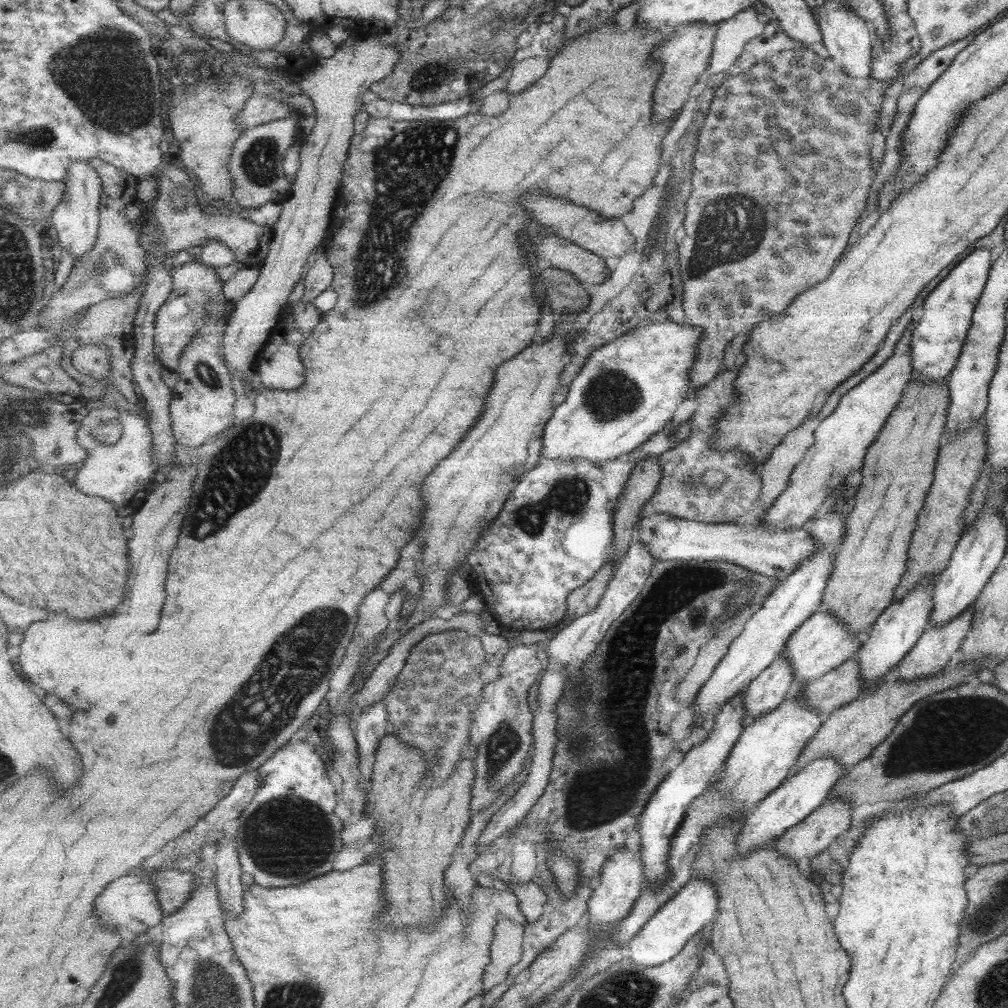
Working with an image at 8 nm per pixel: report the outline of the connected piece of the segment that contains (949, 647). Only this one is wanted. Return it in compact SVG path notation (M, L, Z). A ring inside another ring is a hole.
M969 606L961 614L954 616L947 624L927 627L915 641L911 650L909 650L896 665L896 680L917 680L918 678L926 678L926 676L931 676L947 668L954 660L956 650L959 648L960 642L968 631L971 624L971 615L973 614L971 614Z

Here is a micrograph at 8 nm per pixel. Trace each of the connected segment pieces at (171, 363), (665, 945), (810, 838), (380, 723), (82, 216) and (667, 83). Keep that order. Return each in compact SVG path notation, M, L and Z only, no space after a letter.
M196 258L182 266L176 265L171 277L173 278L173 290L171 290L171 294L169 294L169 300L160 308L155 321L154 349L164 367L170 370L177 370L182 352L188 347L188 344L198 335L198 332L208 321L206 304L211 301L223 301L224 303L231 304L232 310L224 316L226 318L224 323L228 324L229 316L231 312L233 312L235 303L225 296L224 282L219 279L215 267L203 264Z
M691 878L685 887L677 892L629 943L627 956L644 967L659 966L674 959L702 929L718 916L718 898L715 887L709 882Z
M829 796L828 799L823 801L813 812L810 812L801 822L786 828L782 831L773 841L772 846L777 848L778 853L786 856L791 860L801 860L801 858L808 858L813 861L813 857L821 851L825 851L827 846L831 844L839 834L843 834L851 824L851 809L846 800Z
M386 700L368 706L356 716L355 733L361 762L374 758L375 752L380 747L381 739L388 734L388 716Z
M76 160L66 176L66 191L63 202L60 202L49 224L57 230L57 242L62 253L72 252L75 263L92 250L100 231L100 210L102 206L103 181L99 173L90 165L90 161Z
M693 21L688 25L677 28L667 42L663 42L655 52L653 58L663 62L663 76L659 78L655 90L655 122L672 120L681 112L685 102L689 100L691 88L695 86L697 78L706 69L707 58L711 54L713 37L716 33L716 23L707 26L707 22Z

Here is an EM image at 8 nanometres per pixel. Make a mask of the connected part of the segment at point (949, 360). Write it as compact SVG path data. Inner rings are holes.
M986 248L973 249L924 296L910 334L910 363L914 368L911 379L929 386L933 381L943 381L949 374L971 324L970 318L987 280L989 267L989 251Z

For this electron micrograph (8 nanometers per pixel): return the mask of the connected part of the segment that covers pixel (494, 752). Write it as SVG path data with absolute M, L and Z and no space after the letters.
M517 644L510 646L509 651L504 655L501 665L501 674L495 682L485 684L482 692L482 700L476 709L476 719L472 727L472 744L478 746L478 755L476 756L476 777L473 785L473 798L471 806L473 814L482 812L489 808L502 793L500 790L509 786L517 778L519 772L525 766L525 760L529 758L529 753L533 752L534 735L534 715L531 714L529 706L529 690L537 682L543 666L537 657L537 650L532 646Z

